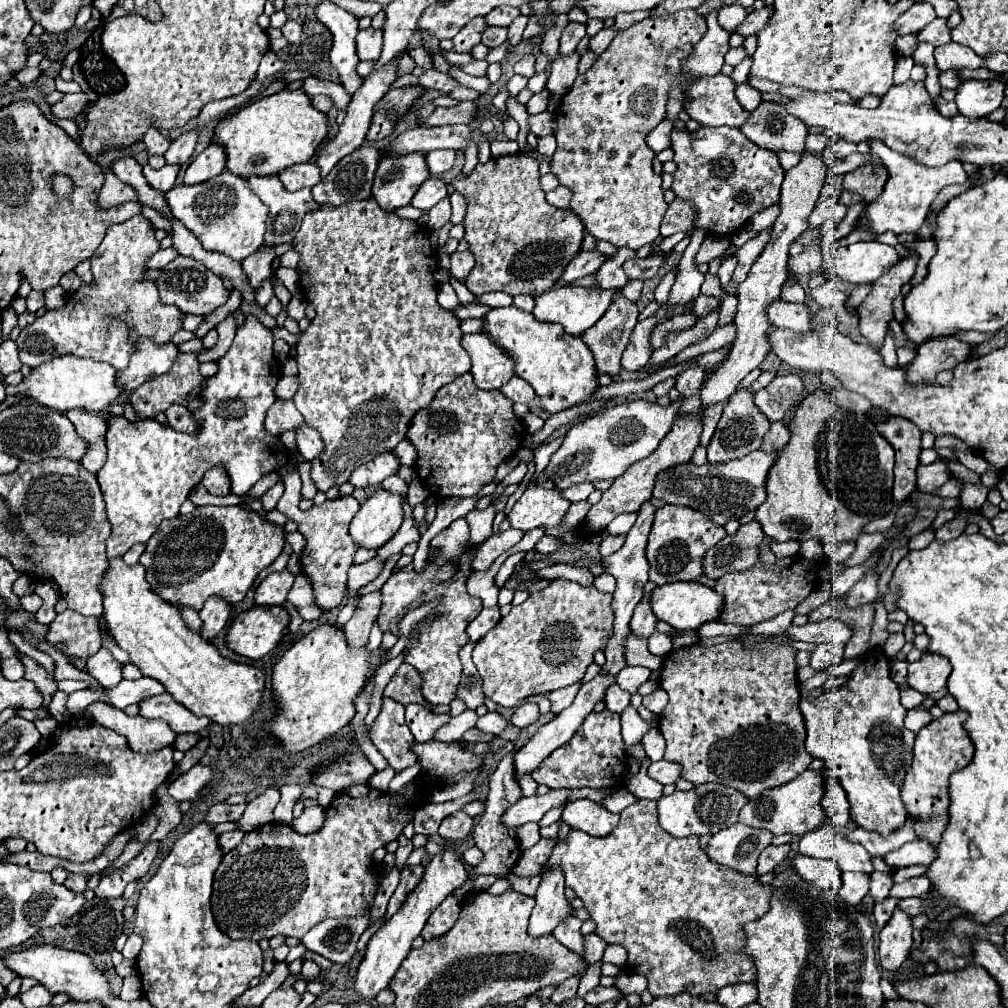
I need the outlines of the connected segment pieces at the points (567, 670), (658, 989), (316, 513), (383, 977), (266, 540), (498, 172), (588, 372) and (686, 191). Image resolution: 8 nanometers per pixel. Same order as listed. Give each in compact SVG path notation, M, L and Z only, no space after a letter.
M556 578L544 590L530 594L526 602L514 606L508 616L504 616L484 638L476 642L472 658L484 680L484 694L498 706L514 708L528 696L550 694L552 690L580 682L586 668L594 662L594 652L606 650L608 640L612 638L614 612L610 604L612 594L598 592L594 586L586 588L564 578Z
M636 800L620 812L620 822L612 834L592 838L582 830L570 830L566 840L556 840L550 858L542 870L560 868L566 886L572 888L586 904L596 922L596 934L606 944L620 944L628 952L628 970L648 980L652 996L674 996L680 992L706 994L718 992L726 984L754 982L756 966L744 956L744 924L764 916L770 902L770 886L760 884L756 876L740 876L738 872L712 864L698 844L696 836L674 838L658 824L656 802Z
M284 464L276 468L276 474L280 476L284 484L284 494L280 498L280 504L276 506L278 512L292 518L298 524L298 530L306 538L306 548L300 554L300 566L302 574L308 576L312 590L314 590L314 604L320 610L332 610L342 604L346 598L346 584L348 584L348 568L352 566L354 554L358 550L358 544L348 534L348 524L352 516L358 512L360 504L354 496L348 498L336 498L326 500L322 506L312 506L310 510L302 512L298 508L301 500L301 479L296 468L290 468L290 464Z
M456 812L448 818L442 820L438 834L446 840L444 850L434 854L432 860L424 866L424 876L420 880L420 884L408 894L408 898L402 902L400 910L386 920L386 924L370 938L368 948L366 948L366 956L358 968L356 974L356 994L362 998L374 998L380 990L384 990L388 986L388 982L392 980L396 968L402 964L404 956L408 956L410 952L410 944L416 936L420 936L426 920L430 918L430 914L434 912L434 908L456 888L460 888L466 882L466 868L460 862L458 854L456 854L456 846L472 832L474 828L474 818L468 816L466 812Z
M202 506L186 516L164 520L148 540L140 562L146 568L152 592L164 602L202 610L210 596L218 596L228 604L242 602L260 570L278 558L282 546L282 526L262 520L256 512L242 506Z
M518 152L512 156L490 158L486 164L478 164L470 176L458 174L452 182L454 188L466 198L466 216L464 216L464 240L470 244L470 252L476 258L472 272L466 278L466 288L472 294L486 294L486 292L506 292L510 296L516 294L530 294L538 296L552 286L556 286L558 276L564 272L564 266L580 252L584 240L584 224L572 210L560 210L550 206L544 200L544 190L540 188L540 172L538 160L532 154Z
M516 306L492 308L482 320L482 332L488 334L498 348L514 358L516 376L524 378L534 388L536 396L540 398L540 408L546 414L570 408L592 396L598 388L592 352L580 338L568 336L558 324L538 322L532 314L522 312Z
M720 126L720 128L700 128L696 132L672 130L670 142L672 142L672 150L674 150L672 160L678 166L674 172L672 190L674 190L676 198L682 198L694 206L694 210L696 210L694 228L702 228L708 234L716 234L716 236L734 234L752 218L752 214L756 214L772 204L778 204L780 184L784 180L784 170L780 166L778 156L764 148L756 148L756 144L752 144L738 128Z

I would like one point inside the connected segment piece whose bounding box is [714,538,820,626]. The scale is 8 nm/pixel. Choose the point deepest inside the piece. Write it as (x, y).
(772, 585)

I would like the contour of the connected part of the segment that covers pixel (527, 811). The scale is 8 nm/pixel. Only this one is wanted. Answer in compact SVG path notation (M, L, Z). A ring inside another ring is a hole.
M550 790L548 794L544 796L530 796L530 798L520 798L514 806L510 806L504 816L500 818L502 826L506 828L516 828L516 826L522 826L526 822L540 822L540 818L560 806L560 804L566 804L568 800L568 792L570 790Z

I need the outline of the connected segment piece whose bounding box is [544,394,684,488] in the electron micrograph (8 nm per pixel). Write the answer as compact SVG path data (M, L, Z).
M680 394L668 406L660 406L656 402L638 398L618 402L592 414L588 420L570 428L570 432L564 436L562 446L552 454L544 470L546 478L552 480L556 488L570 488L580 482L618 478L630 464L650 456L658 448L660 440L672 428L672 422L676 420L678 410L682 406L682 400L684 396Z

